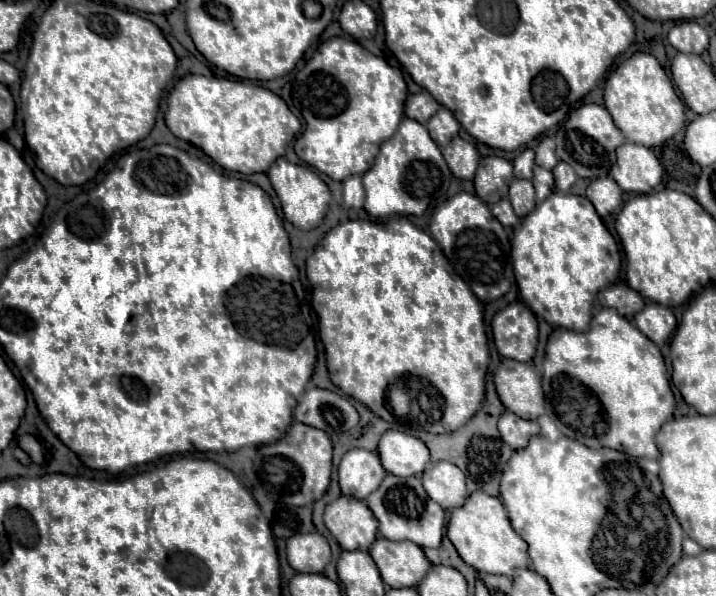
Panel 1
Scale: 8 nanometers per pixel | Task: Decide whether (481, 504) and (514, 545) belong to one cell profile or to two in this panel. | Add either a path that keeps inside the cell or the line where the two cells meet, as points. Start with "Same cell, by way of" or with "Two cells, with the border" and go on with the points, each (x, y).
Same cell, by way of (508, 533)

